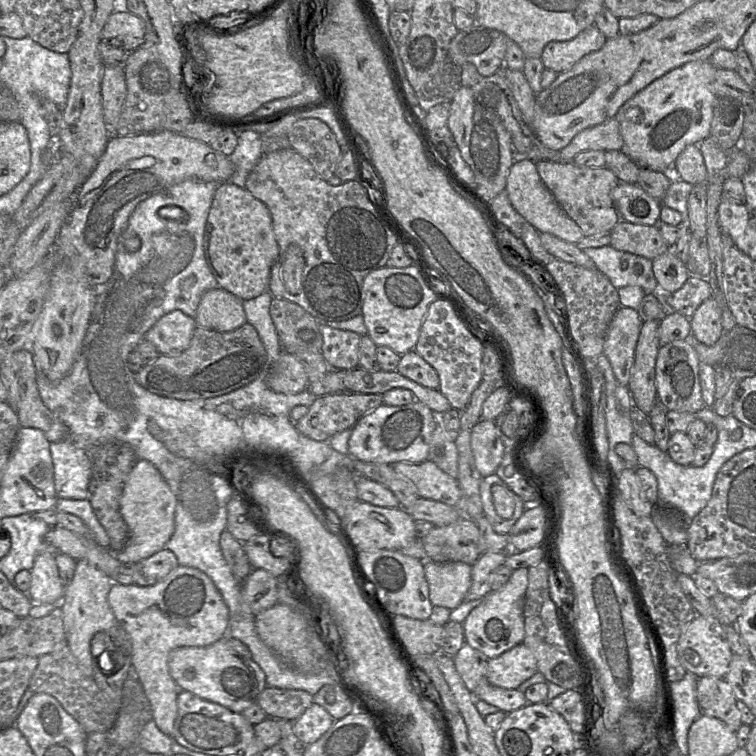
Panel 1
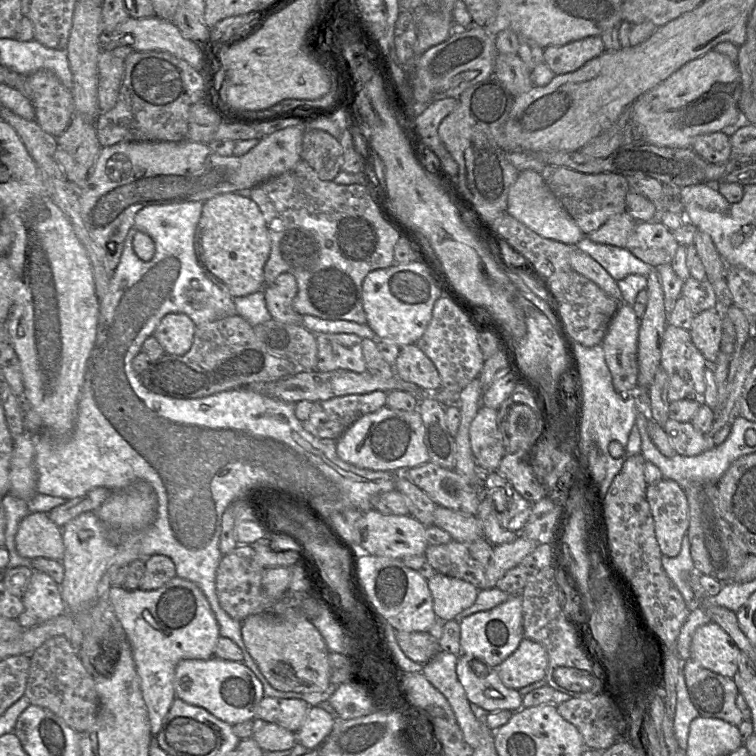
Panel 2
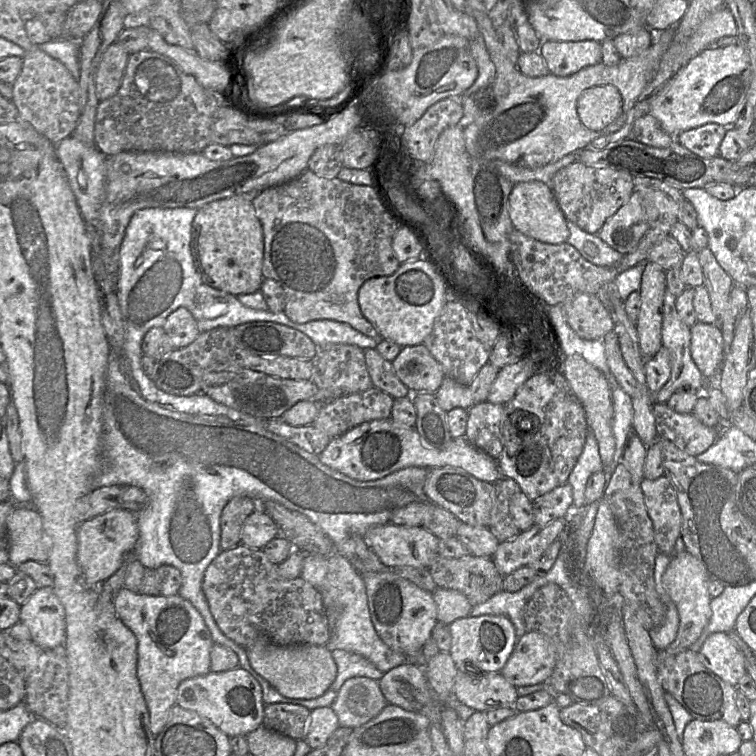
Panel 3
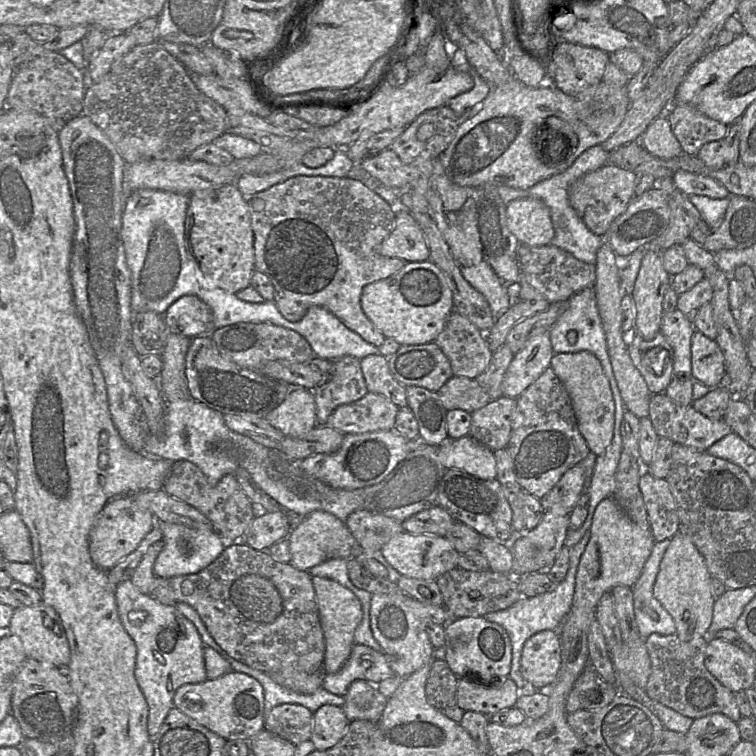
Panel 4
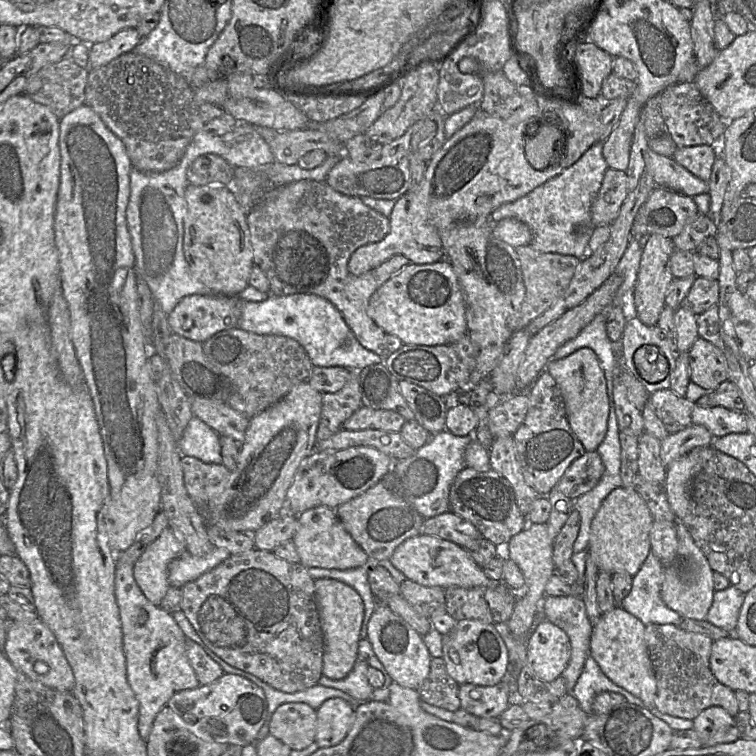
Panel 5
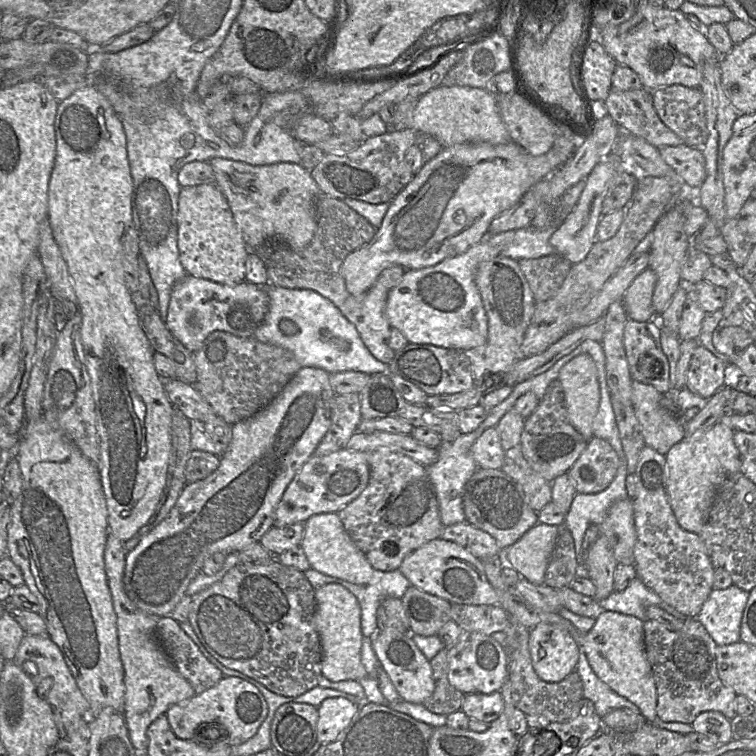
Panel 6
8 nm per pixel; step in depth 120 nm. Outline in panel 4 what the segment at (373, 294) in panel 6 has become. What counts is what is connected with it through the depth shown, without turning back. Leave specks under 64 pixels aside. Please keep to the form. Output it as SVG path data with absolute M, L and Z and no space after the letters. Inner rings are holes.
M299 175L247 199L254 233L255 270L270 278L275 289L274 302L282 316L288 321L298 322L310 307L320 306L379 348L385 336L362 310L361 294L364 286L388 278L407 263L378 253L378 246L394 228L395 207L361 181L349 177Z

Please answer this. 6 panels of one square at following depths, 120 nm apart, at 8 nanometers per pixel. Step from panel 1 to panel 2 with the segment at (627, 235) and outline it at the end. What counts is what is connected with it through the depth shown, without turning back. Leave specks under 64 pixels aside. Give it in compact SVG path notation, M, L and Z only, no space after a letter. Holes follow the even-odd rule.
M637 222L626 245L634 256L653 268L671 264L679 243L661 222Z

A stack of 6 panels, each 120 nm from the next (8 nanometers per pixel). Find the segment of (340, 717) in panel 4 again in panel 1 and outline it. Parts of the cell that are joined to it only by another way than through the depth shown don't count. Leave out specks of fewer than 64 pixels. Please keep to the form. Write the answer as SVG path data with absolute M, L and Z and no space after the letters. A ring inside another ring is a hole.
M313 703L293 722L293 733L303 745L309 745L327 732L334 722L323 707Z

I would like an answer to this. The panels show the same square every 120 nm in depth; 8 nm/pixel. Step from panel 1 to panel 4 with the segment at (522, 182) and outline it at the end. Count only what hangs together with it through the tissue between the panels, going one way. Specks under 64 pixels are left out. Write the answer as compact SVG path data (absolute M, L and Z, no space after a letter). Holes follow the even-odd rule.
M524 198L509 202L506 206L506 222L521 244L545 246L554 237L550 210L540 199Z

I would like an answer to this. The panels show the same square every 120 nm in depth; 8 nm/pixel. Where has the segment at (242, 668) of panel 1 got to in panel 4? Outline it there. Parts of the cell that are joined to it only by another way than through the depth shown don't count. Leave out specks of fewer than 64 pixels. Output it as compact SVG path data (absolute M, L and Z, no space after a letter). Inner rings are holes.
M230 671L216 679L182 685L175 692L173 707L225 740L249 743L251 737L264 729L263 687L256 679L241 672Z

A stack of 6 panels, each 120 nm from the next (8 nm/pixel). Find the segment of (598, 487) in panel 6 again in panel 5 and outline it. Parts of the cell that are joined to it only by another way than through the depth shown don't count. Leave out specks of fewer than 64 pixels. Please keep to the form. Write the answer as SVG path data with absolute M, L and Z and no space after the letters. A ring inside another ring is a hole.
M586 451L565 470L555 488L575 500L593 489L604 473L604 465L597 451Z

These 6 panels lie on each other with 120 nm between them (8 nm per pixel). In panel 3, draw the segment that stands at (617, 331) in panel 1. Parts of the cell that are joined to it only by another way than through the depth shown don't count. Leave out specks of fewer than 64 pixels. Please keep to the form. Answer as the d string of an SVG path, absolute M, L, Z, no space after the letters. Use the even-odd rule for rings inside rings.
M614 330L603 338L607 364L621 388L631 397L638 396L638 382L627 367Z

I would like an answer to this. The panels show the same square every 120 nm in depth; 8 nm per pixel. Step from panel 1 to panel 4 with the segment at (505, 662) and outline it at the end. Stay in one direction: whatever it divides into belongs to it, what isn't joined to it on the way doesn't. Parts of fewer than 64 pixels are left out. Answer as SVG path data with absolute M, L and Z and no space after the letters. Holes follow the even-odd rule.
M543 630L532 635L524 644L520 672L525 682L536 689L548 688L556 679L561 665L559 635Z

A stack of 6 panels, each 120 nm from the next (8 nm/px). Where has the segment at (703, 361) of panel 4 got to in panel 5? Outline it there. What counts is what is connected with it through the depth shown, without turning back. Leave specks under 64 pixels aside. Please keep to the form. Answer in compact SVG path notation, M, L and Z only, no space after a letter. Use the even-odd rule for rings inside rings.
M698 337L689 354L690 381L706 390L714 390L728 380L723 352L711 342Z

